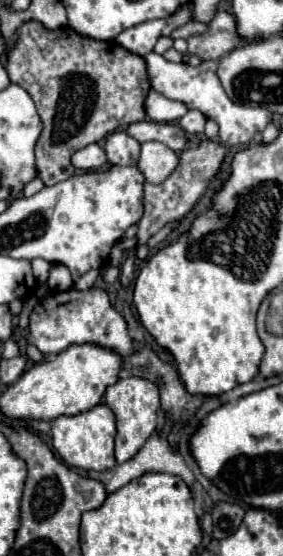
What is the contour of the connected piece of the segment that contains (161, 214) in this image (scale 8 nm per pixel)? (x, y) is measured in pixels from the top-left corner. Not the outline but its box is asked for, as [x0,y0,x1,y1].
[137,139,227,245]

